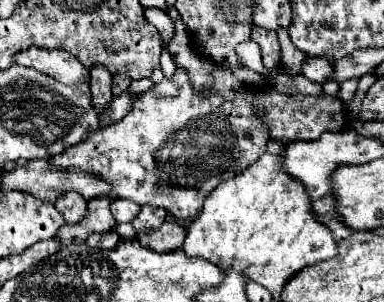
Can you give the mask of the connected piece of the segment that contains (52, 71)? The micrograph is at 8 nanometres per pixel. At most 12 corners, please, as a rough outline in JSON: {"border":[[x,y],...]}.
{"border":[[30,47],[16,63],[64,85],[90,83],[74,55]]}

